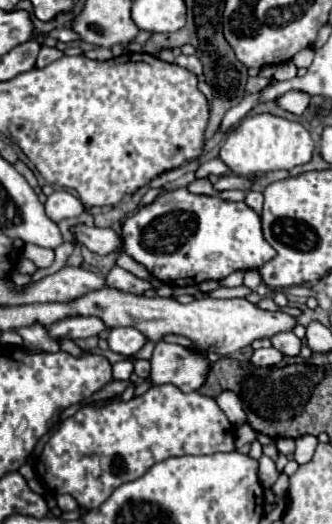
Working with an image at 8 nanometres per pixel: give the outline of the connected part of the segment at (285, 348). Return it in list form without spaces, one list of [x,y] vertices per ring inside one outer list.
[[[290,331],[290,333],[276,333],[272,339],[272,345],[282,351],[284,355],[298,355],[300,353],[300,345],[302,341]]]

